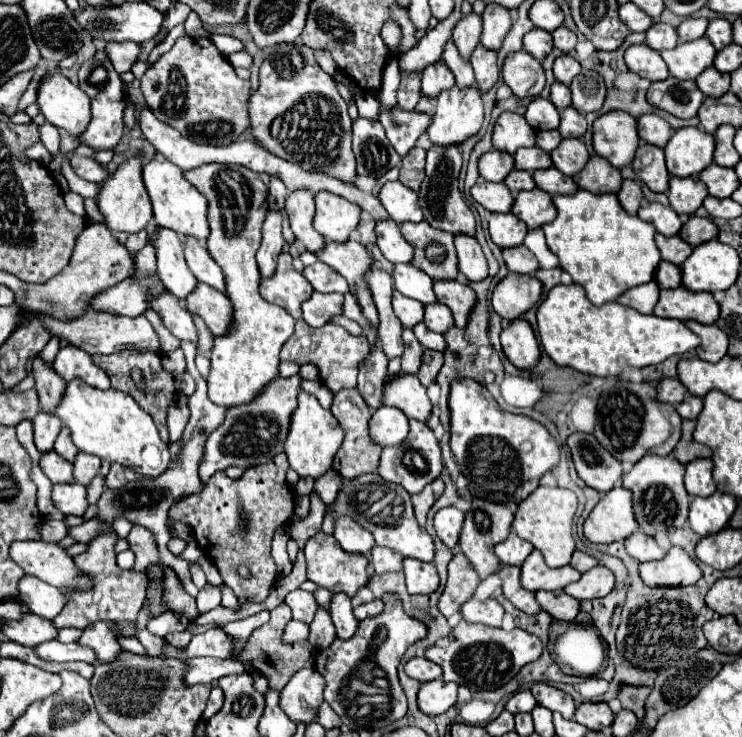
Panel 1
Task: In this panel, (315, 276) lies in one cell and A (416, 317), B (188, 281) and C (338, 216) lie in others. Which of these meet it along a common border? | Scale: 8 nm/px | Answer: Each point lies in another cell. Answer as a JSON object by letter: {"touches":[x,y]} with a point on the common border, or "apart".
{"A":"apart","B":"apart","C":"apart"}

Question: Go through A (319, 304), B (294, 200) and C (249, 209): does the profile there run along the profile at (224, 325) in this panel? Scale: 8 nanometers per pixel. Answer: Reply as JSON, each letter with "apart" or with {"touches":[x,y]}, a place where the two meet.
{"A":"apart","B":"apart","C":{"touches":[231,320]}}

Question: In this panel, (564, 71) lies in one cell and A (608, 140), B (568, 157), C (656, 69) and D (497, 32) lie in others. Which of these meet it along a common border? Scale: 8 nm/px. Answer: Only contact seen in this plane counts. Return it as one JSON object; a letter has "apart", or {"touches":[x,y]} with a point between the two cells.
{"A":"apart","B":"apart","C":"apart","D":"apart"}

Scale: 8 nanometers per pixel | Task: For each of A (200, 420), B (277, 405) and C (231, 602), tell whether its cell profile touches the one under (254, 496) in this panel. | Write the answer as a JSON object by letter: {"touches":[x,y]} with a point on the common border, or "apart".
{"A":{"touches":[183,498]},"B":{"touches":[265,462]},"C":{"touches":[233,592]}}

